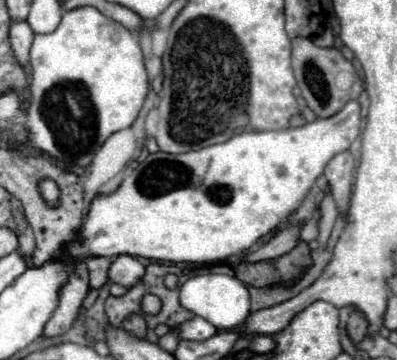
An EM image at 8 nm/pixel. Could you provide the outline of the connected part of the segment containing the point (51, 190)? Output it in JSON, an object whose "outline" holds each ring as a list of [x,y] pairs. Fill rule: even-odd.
{"outline":[[[44,180],[44,182],[40,182],[40,192],[42,192],[42,196],[44,196],[44,200],[48,202],[48,204],[56,204],[58,202],[58,186],[52,182],[52,180]]]}

